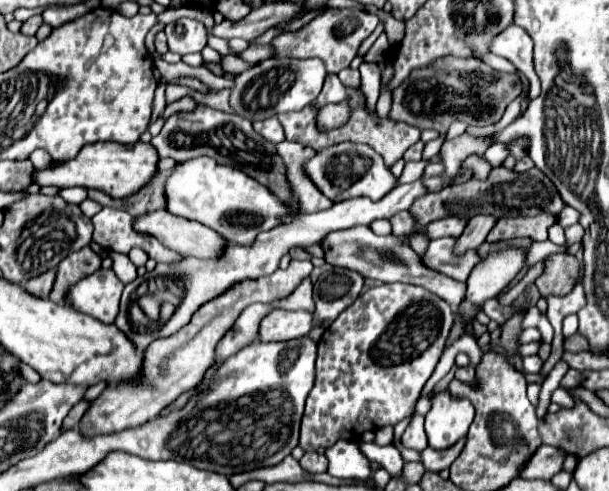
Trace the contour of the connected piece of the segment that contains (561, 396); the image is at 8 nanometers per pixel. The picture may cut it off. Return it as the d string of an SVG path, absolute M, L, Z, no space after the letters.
M561 387L551 393L551 401L557 403L557 405L561 405L561 407L573 407L573 399L571 399L569 393L567 393L565 389L561 389Z

